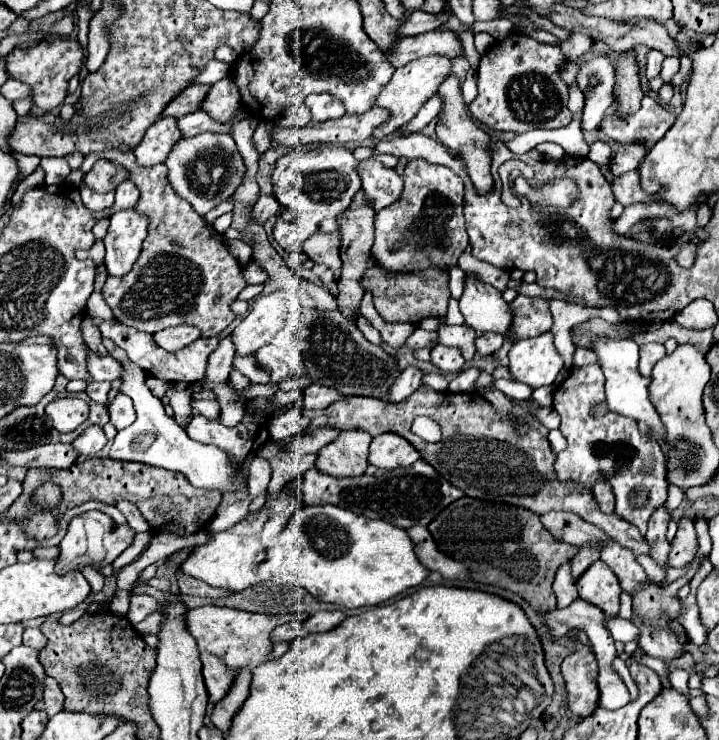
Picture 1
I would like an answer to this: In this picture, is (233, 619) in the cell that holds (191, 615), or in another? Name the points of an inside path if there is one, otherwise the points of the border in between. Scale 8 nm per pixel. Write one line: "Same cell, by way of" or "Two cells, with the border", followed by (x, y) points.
Same cell, by way of (212, 616)

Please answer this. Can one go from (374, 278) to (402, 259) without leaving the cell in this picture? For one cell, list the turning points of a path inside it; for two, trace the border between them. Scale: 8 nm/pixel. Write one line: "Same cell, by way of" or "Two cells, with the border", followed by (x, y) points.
Two cells, with the border (372, 258), (376, 260), (377, 265), (393, 273), (415, 273), (428, 269), (428, 266), (433, 265), (436, 265), (439, 269), (447, 269)

